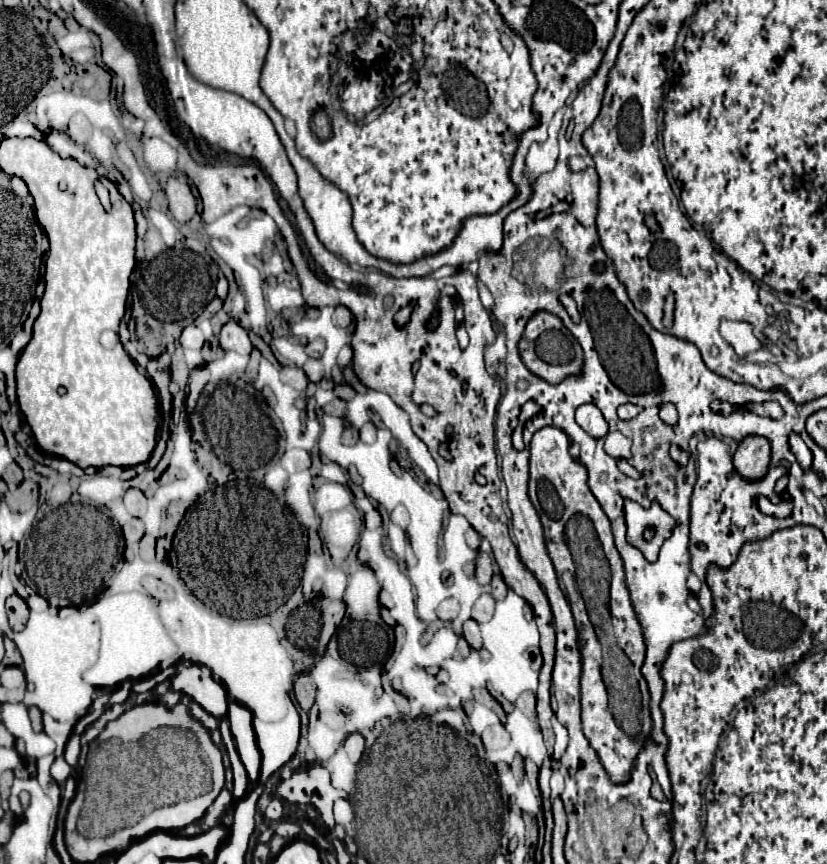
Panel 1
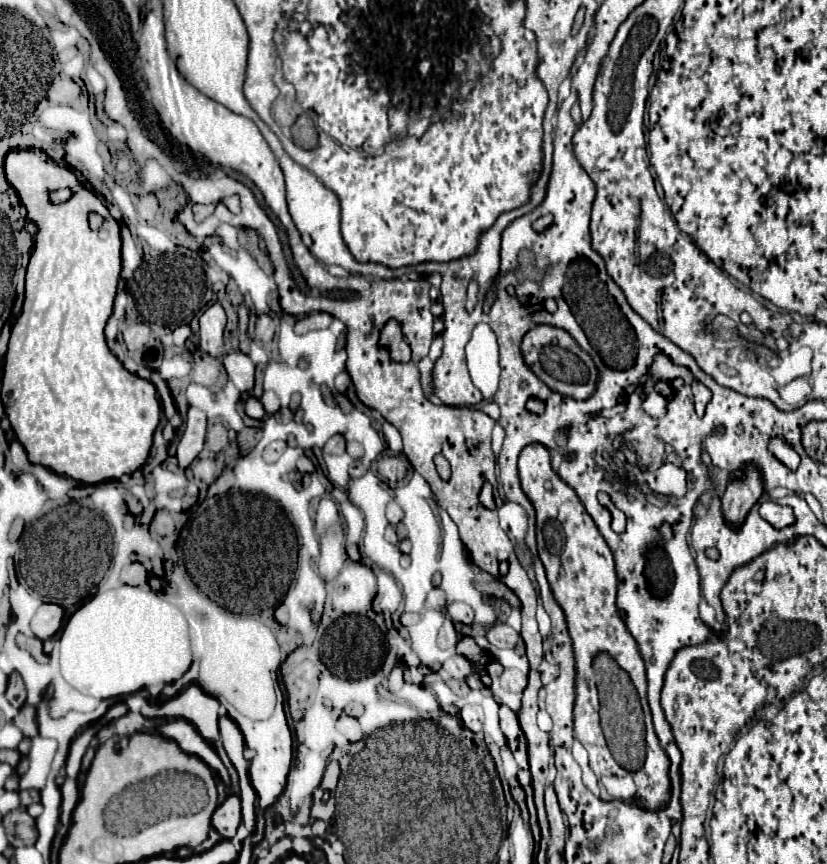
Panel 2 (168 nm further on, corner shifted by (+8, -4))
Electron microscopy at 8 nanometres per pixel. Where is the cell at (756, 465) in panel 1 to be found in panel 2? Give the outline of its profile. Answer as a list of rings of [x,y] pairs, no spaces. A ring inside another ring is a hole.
[[[747,466],[745,478],[729,482],[721,496],[721,510],[725,522],[731,528],[739,528],[745,522],[751,506],[761,498],[761,494],[763,494],[763,482],[759,470]]]

